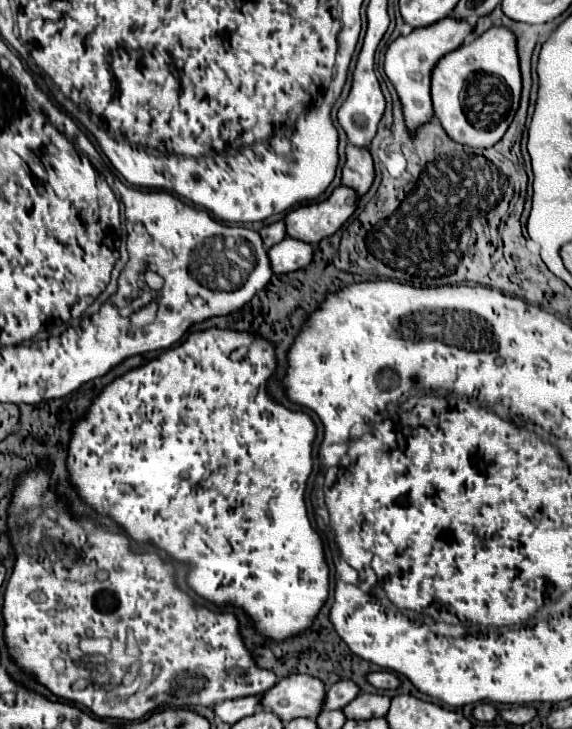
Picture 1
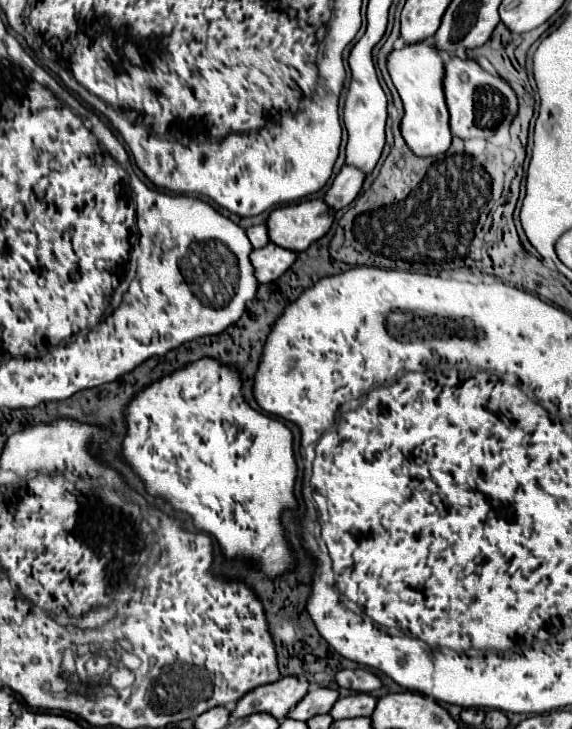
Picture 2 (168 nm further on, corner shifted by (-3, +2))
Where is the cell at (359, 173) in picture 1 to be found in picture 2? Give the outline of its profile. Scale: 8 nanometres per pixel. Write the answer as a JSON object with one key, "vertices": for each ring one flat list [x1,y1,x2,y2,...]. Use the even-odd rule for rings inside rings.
{"vertices":[[343,166,341,172,335,176,333,184,329,186,329,190,323,196,323,202,333,208,333,210,341,210,347,208,353,198,359,194,361,184,363,184,365,174,353,166]]}

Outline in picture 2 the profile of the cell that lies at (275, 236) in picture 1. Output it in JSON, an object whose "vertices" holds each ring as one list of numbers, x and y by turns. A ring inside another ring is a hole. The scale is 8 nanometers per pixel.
{"vertices":[[261,224,261,226,251,226,245,230,245,234,249,236,249,242,253,248,263,248,267,246,269,238,267,238,267,226]]}

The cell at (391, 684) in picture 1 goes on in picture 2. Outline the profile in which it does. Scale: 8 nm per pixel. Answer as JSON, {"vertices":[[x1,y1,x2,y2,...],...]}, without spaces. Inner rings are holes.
{"vertices":[[339,670,335,674,335,682,339,688,349,688,355,692,371,692,381,688,381,680,369,670]]}

